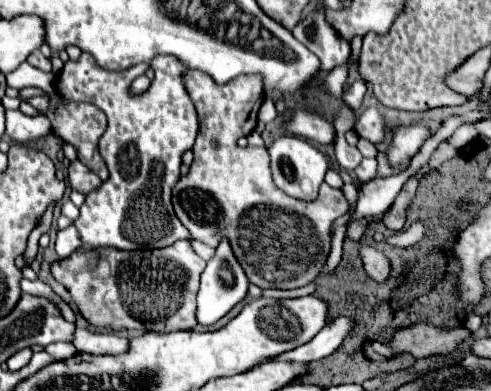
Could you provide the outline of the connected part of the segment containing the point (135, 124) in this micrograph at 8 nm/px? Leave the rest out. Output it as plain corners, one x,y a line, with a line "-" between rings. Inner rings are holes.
83,52
77,62
71,62
71,60
65,62
63,70
55,78
57,94
65,104
69,102
95,104
107,114
107,122
109,122
99,142
101,158
105,160
109,168
109,180
103,182
101,188
97,188
85,198
81,206
81,216
75,220
83,246
91,250
99,246
113,246
113,248
123,248
123,250
139,250
139,248
153,250
153,248
165,248
177,240
189,238
189,230
179,222
171,206
171,188
179,180
181,154
193,148
193,142
197,136
197,112
181,82
181,74
185,72
185,68
173,56
157,56
151,62
151,68
155,70
155,78
151,86
143,94
137,94
137,96
131,94
128,89
138,75
145,74
147,67
141,63
134,68
135,74
132,74
129,69
122,72
109,72
109,70
99,68
95,60
91,58
91,54

